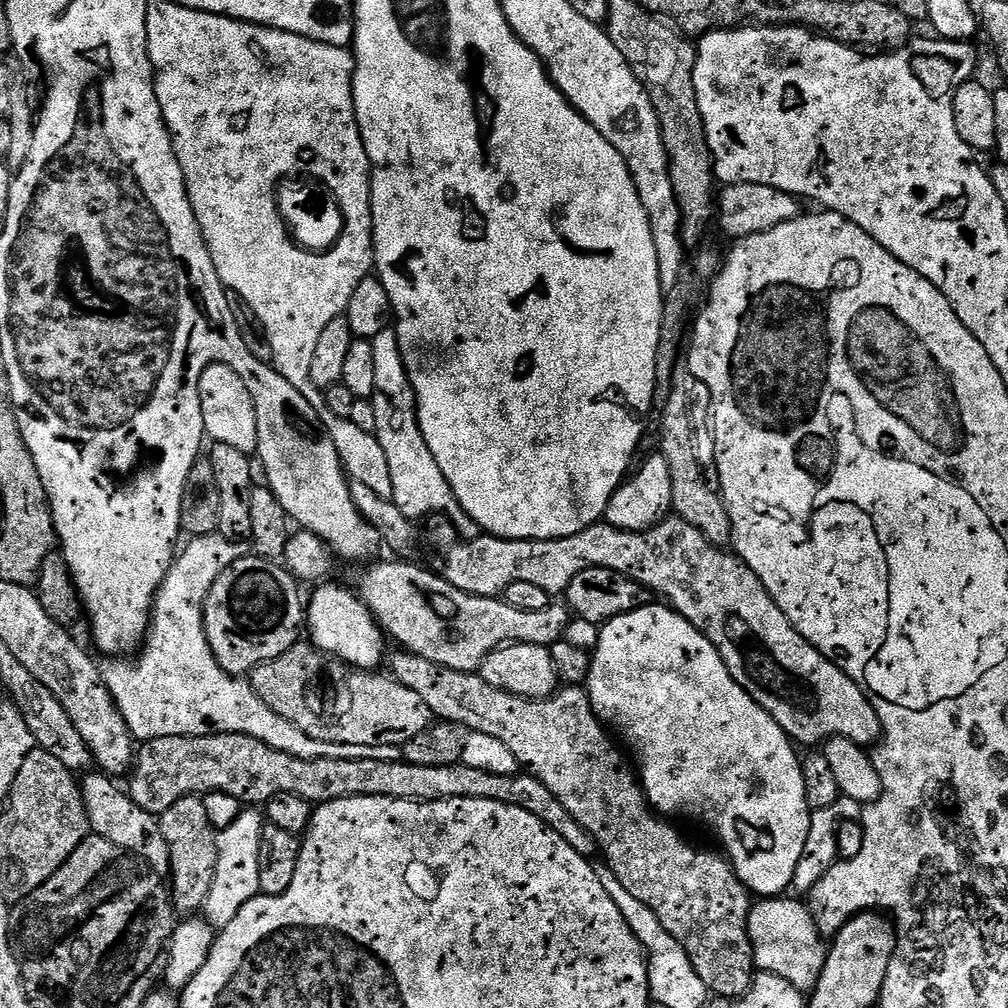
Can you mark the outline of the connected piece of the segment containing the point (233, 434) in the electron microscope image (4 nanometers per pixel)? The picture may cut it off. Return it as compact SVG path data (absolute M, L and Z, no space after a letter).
M212 364L204 371L202 378L198 382L198 394L202 398L202 422L204 423L207 439L218 444L234 446L234 450L242 450L249 454L255 453L255 448L257 451L262 440L262 428L258 423L256 407L250 398L247 380L238 378L238 374L234 374L234 370L230 370L230 366Z

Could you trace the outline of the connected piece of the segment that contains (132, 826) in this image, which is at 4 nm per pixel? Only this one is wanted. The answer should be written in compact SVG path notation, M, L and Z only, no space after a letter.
M99 770L89 771L80 780L80 793L84 799L92 832L106 838L106 842L114 842L114 846L140 857L160 877L167 877L172 871L170 846L166 846L166 838L162 838L159 819L153 813L142 810L142 806L135 804L127 791L116 784L119 783L113 777Z

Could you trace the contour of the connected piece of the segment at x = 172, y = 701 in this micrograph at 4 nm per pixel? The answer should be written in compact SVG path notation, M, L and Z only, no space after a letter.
M213 534L211 536L194 536L187 541L188 549L181 551L179 555L172 561L172 568L166 574L166 578L162 582L162 586L156 595L156 603L152 606L152 614L150 617L150 627L146 637L146 643L139 649L138 655L135 657L136 664L131 664L128 658L112 658L103 665L102 671L104 681L110 690L110 694L116 703L116 709L122 714L122 718L126 722L129 732L137 741L143 742L153 740L154 738L170 738L171 736L209 736L210 734L246 734L250 738L258 738L258 742L266 742L266 746L270 746L274 750L282 750L291 756L298 758L306 758L313 760L314 758L374 758L378 762L390 762L391 760L401 759L402 752L397 746L346 746L345 744L331 744L330 742L322 742L310 738L306 734L302 734L302 730L298 730L298 726L294 726L290 722L286 722L286 718L282 718L282 714L274 714L274 710L270 710L270 706L266 706L262 702L262 698L258 698L258 694L252 688L251 683L247 679L239 676L230 676L226 670L222 670L222 666L218 666L218 662L214 658L214 654L208 645L208 639L204 633L204 603L210 594L210 590L214 586L214 582L218 578L218 574L222 574L222 570L226 570L230 566L234 566L234 562L238 562L242 557L249 555L250 548L247 543L228 540L225 536Z

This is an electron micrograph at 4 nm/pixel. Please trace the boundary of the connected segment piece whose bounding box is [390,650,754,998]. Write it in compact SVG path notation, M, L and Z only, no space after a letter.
M396 650L396 653L391 653L390 664L392 660L391 675L402 685L410 690L414 690L414 694L419 694L422 702L426 702L426 706L430 706L433 717L437 721L447 722L449 724L460 724L467 728L469 733L477 732L478 734L490 735L492 738L498 739L516 759L517 765L527 775L533 776L542 782L542 786L546 786L546 790L550 790L553 801L558 805L561 804L565 808L567 819L578 822L578 826L582 826L582 830L586 830L586 834L590 834L590 838L596 843L599 855L604 855L604 860L608 863L608 868L612 871L611 879L621 884L627 893L632 894L634 898L654 912L666 933L674 938L678 945L682 946L682 950L689 956L690 962L693 964L694 970L697 971L699 978L708 988L709 993L713 997L716 996L732 996L731 998L739 998L746 994L746 990L752 985L752 977L754 975L754 965L752 963L752 951L748 945L748 915L754 903L753 897L748 891L748 887L736 877L736 871L732 869L732 865L719 851L711 852L708 848L695 848L678 829L675 828L675 823L669 822L667 819L661 818L657 813L653 812L648 799L644 797L644 790L640 786L637 773L628 769L628 764L624 761L622 753L616 749L616 744L611 740L609 729L601 724L600 719L596 716L596 711L592 708L592 703L588 697L587 691L580 686L564 686L552 693L551 696L542 698L541 700L527 700L521 696L510 694L506 690L498 690L498 686L490 686L490 682L486 682L476 672L459 672L458 670L450 670L446 666L438 666L438 662L430 662L426 658L422 658L418 654L407 650Z

